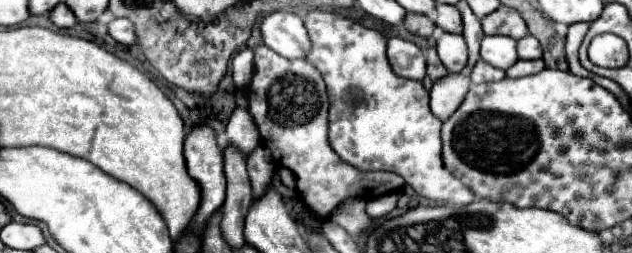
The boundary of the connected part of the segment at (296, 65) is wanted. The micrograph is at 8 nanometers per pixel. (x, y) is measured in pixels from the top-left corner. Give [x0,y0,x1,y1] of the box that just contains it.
[244,45,404,219]

